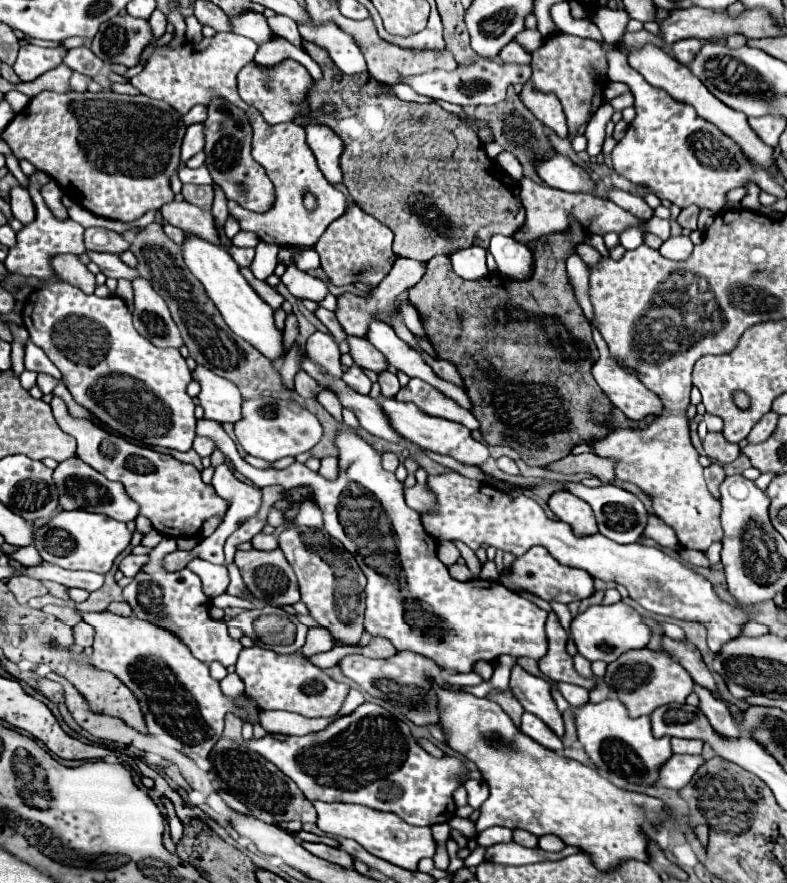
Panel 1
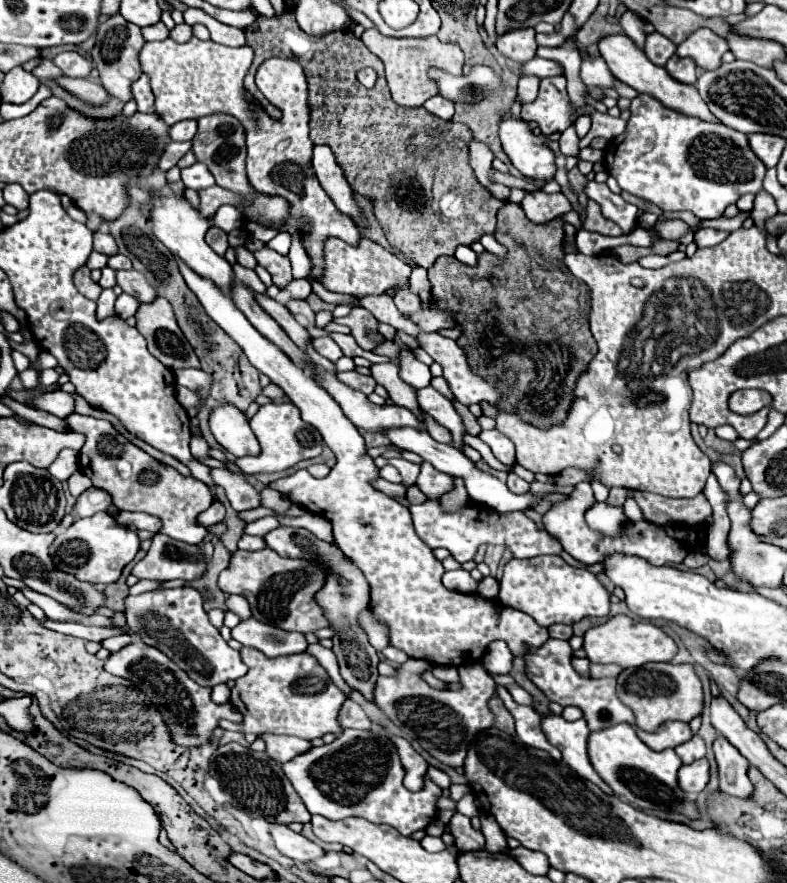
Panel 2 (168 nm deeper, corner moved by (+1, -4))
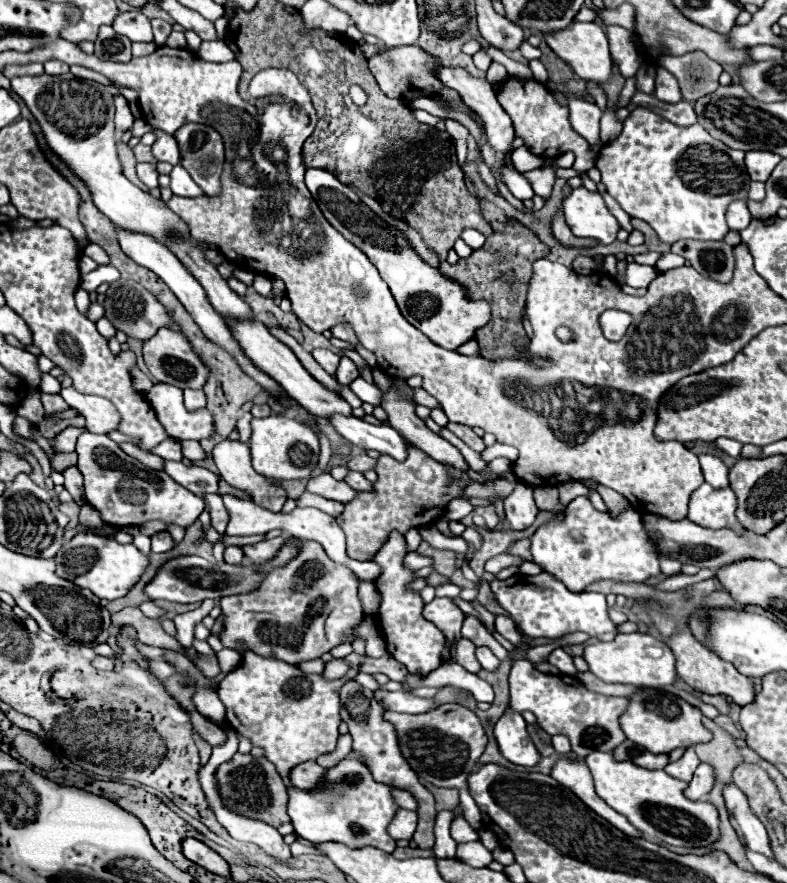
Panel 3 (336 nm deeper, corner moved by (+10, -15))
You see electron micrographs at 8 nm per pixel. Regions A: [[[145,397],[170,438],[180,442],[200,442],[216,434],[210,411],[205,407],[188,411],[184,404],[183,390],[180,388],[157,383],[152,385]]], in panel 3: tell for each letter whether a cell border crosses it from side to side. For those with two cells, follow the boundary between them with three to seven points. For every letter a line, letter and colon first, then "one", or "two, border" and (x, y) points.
A: one

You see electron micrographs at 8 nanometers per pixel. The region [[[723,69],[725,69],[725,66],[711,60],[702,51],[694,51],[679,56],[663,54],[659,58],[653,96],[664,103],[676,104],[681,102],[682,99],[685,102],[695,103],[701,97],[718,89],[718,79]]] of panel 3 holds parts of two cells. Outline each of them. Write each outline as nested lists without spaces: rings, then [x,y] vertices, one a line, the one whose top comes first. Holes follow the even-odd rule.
[[[702,51],[679,56],[663,54],[658,66],[665,68],[678,79],[682,99],[695,103],[719,87],[718,79],[725,66],[711,60]]]
[[[658,66],[655,77],[655,91],[653,96],[664,103],[676,104],[681,102],[682,95],[678,79],[665,68]]]

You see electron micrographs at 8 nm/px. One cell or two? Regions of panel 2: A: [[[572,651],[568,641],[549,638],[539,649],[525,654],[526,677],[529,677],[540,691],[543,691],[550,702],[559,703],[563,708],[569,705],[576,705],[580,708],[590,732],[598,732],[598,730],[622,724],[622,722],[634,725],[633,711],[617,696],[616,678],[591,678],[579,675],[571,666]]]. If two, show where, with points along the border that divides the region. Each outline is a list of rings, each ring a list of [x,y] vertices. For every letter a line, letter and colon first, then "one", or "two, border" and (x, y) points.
A: one

